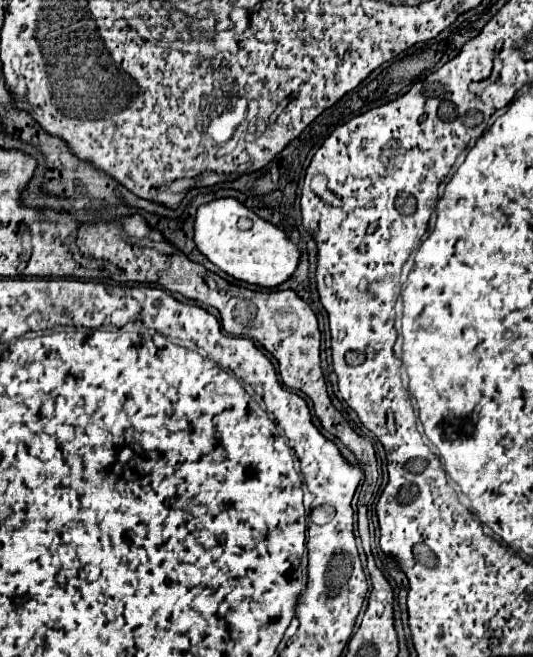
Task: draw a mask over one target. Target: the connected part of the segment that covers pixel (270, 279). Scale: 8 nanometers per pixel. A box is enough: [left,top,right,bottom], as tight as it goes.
[193,197,301,287]

